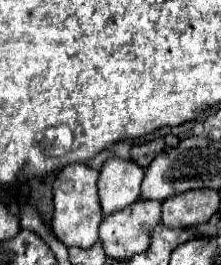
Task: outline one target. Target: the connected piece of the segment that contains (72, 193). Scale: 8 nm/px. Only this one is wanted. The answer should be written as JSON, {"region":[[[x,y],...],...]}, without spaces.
{"region":[[[76,163],[76,165],[66,165],[54,185],[54,213],[52,213],[52,231],[58,241],[62,241],[66,247],[92,247],[98,241],[98,225],[102,221],[102,209],[98,201],[98,189],[96,189],[96,179],[98,171],[90,169],[88,165]]]}

